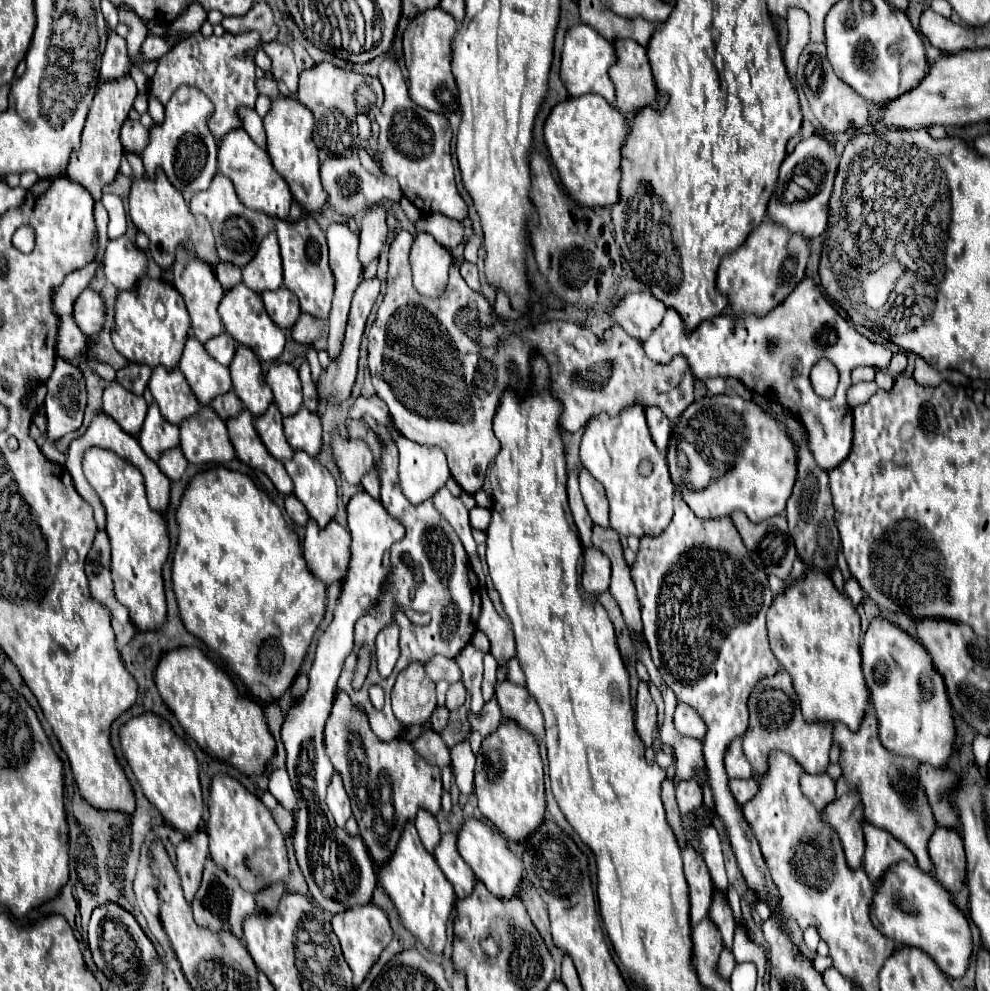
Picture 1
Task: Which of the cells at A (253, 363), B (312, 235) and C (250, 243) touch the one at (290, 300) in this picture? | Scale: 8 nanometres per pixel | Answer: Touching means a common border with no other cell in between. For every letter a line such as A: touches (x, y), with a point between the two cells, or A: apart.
A: apart
B: touches (295, 296)
C: apart

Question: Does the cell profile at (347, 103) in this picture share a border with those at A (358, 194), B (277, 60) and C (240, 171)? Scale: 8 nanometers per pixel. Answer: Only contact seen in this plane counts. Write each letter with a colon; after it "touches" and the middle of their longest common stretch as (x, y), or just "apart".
A: touches (341, 156)
B: touches (297, 83)
C: apart

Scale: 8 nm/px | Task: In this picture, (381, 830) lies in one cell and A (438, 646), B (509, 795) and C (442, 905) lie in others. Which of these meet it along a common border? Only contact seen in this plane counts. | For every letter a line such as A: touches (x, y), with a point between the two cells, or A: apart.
A: touches (363, 715)
B: apart
C: touches (396, 845)

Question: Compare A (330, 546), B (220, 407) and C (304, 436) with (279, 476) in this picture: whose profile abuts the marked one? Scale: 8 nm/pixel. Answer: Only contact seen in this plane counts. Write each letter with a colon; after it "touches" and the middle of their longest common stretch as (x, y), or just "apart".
A: apart
B: touches (235, 416)
C: apart

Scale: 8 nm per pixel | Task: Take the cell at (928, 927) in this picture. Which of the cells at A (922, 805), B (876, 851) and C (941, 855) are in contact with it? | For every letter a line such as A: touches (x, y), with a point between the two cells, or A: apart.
A: touches (923, 870)
B: touches (895, 864)
C: touches (942, 884)

